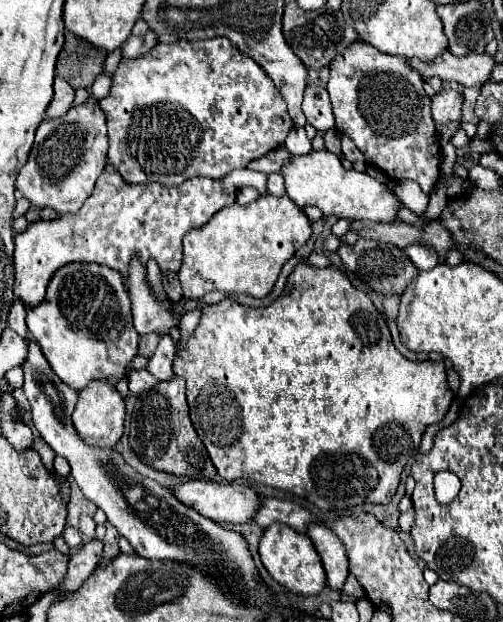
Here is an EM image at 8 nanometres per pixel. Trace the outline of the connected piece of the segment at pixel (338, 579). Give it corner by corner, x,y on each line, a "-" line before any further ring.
312,524
308,528
308,536
310,540
316,544
316,550
322,558
324,570
326,570
326,584
332,590
342,590
350,568
348,568
348,558
346,558
346,550
342,546
342,542
338,540
338,536
328,530
322,524

